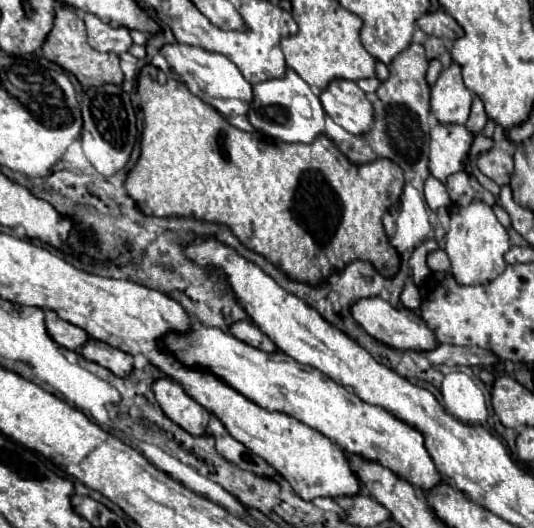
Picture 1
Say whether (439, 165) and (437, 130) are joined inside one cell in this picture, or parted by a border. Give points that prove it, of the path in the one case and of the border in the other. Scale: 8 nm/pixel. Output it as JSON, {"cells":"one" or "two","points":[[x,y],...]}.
{"cells":"one","points":[[442,162],[446,145]]}

